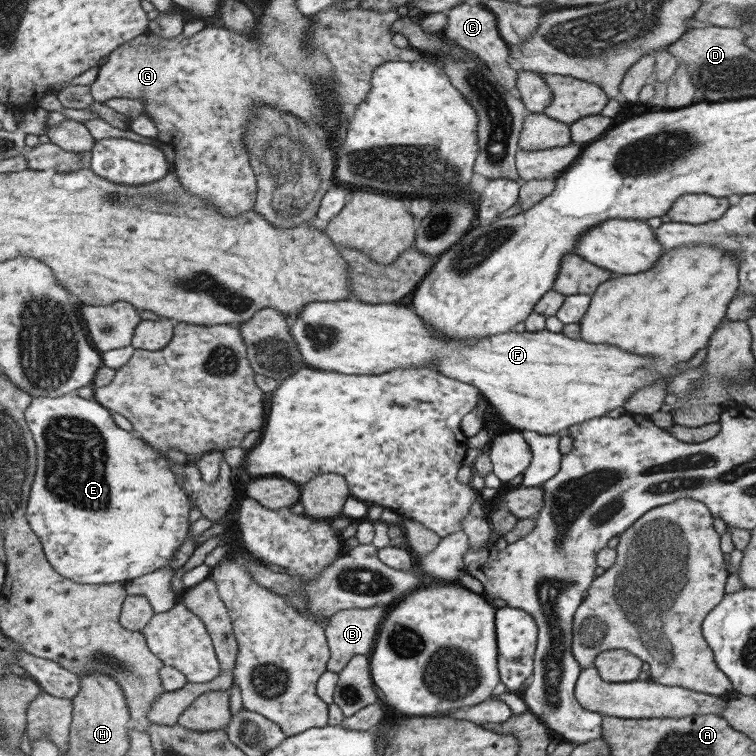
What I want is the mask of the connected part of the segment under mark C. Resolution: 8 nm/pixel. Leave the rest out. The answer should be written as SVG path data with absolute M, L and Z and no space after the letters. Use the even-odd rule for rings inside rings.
M464 2L456 4L445 13L446 23L442 34L454 44L476 54L494 74L498 84L502 84L513 96L519 98L515 82L516 72L509 67L508 46L499 37L493 13L485 9L483 5L470 6Z

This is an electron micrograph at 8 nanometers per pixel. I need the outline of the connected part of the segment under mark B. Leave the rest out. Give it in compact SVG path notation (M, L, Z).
M381 604L369 608L350 608L334 612L328 618L328 623L323 626L324 637L330 650L326 672L337 674L352 656L369 655L384 614L387 614L387 608Z

